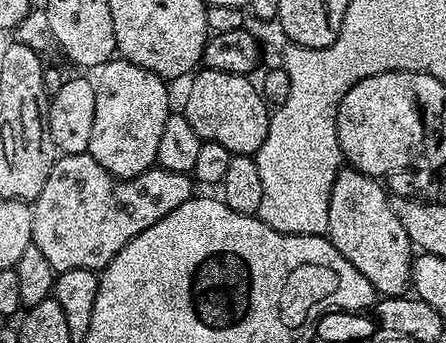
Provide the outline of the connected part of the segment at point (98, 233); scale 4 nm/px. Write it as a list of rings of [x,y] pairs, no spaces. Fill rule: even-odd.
[[[172,112],[168,115],[166,125],[162,127],[162,137],[158,139],[156,166],[159,168],[147,170],[137,178],[117,180],[88,153],[57,157],[50,168],[50,176],[46,176],[46,184],[42,184],[42,192],[38,192],[36,201],[31,203],[34,220],[32,245],[45,254],[46,260],[50,260],[53,270],[57,272],[70,268],[86,268],[97,272],[103,270],[127,242],[134,240],[134,236],[138,236],[146,228],[150,228],[150,224],[162,220],[162,216],[174,212],[178,204],[194,196],[194,182],[189,175],[198,160],[201,141],[198,132],[190,128],[190,120],[186,120],[184,113]]]

